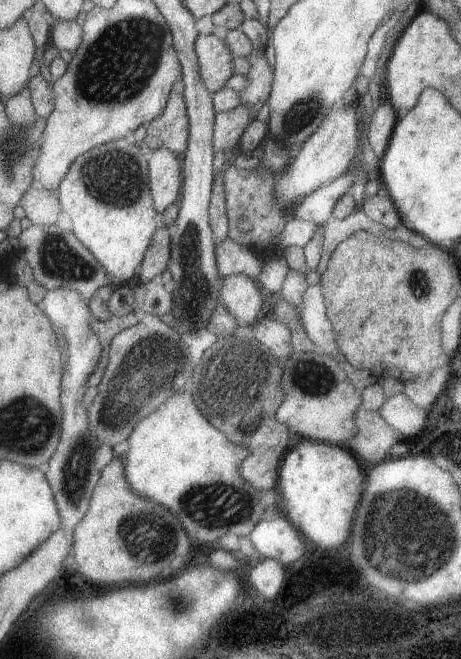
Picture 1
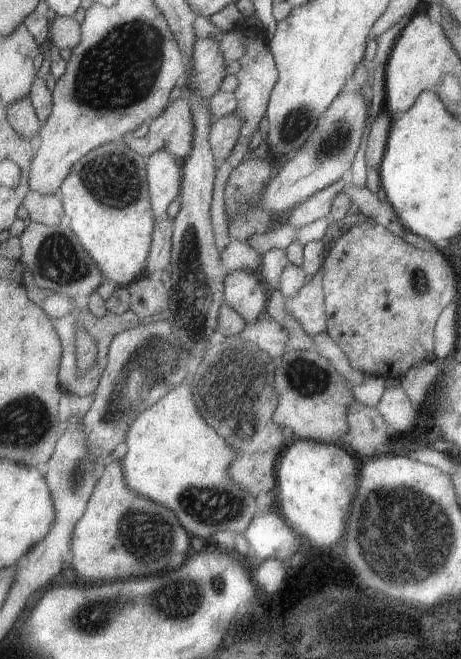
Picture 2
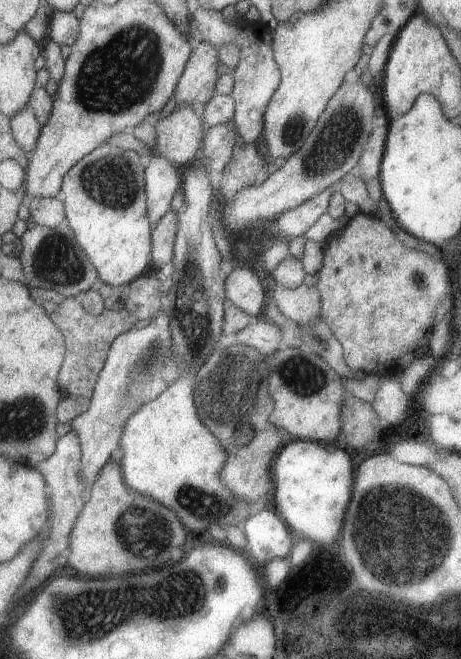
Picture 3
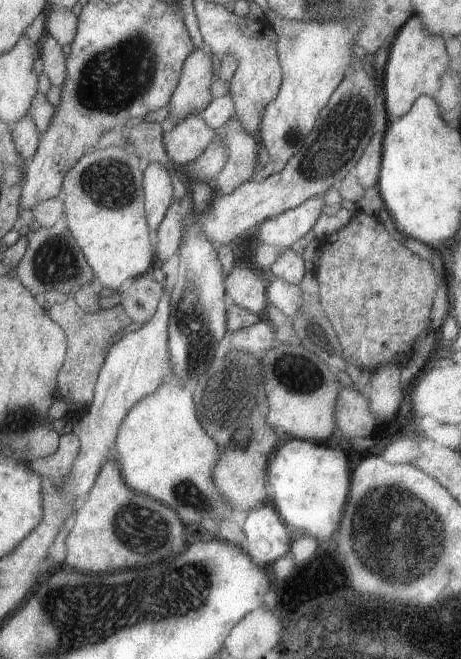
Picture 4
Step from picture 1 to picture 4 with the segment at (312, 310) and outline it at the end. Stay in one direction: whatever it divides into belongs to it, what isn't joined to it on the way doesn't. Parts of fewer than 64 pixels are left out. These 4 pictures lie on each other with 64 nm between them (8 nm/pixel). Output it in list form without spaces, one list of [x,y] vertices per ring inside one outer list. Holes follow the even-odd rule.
[[[273,278],[267,286],[267,304],[279,308],[285,316],[293,318],[303,304],[303,292],[299,286],[285,282],[283,278]]]

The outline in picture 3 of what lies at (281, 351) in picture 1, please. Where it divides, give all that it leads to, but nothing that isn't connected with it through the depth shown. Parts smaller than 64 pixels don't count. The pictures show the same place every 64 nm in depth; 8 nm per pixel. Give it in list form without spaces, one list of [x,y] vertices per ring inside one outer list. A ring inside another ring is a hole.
[[[261,320],[257,324],[247,326],[247,330],[237,332],[235,344],[255,348],[263,356],[271,356],[281,348],[281,330],[269,320]]]

